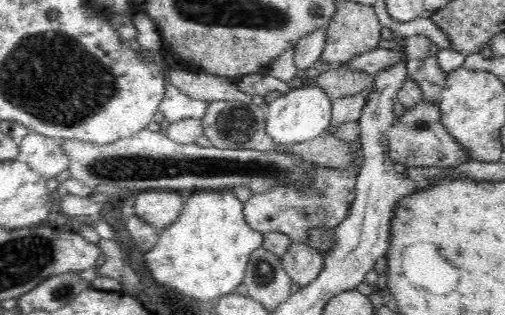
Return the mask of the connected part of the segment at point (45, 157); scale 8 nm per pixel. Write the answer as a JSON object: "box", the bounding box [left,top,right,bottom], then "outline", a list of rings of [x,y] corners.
{"box":[17,131,69,179],"outline":[[[30,131],[22,138],[17,159],[46,179],[55,178],[69,166],[61,140],[48,138],[35,131]]]}

